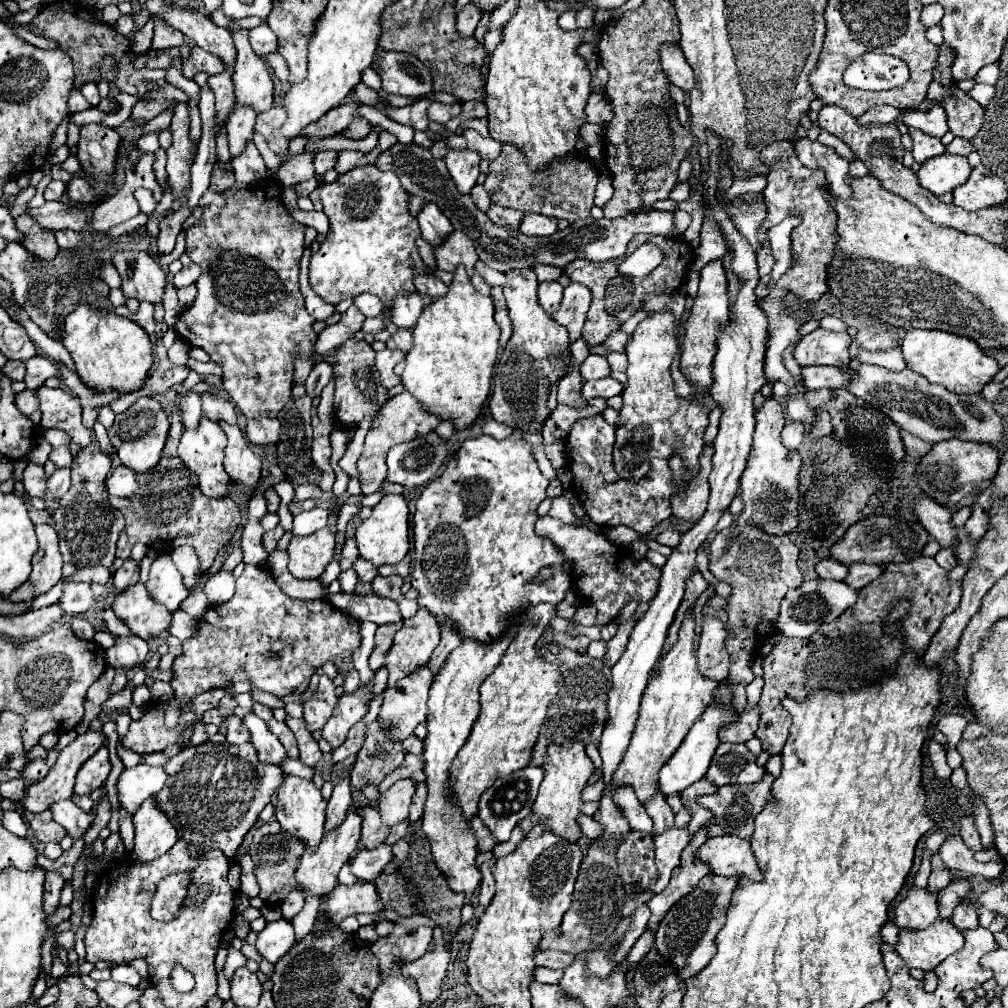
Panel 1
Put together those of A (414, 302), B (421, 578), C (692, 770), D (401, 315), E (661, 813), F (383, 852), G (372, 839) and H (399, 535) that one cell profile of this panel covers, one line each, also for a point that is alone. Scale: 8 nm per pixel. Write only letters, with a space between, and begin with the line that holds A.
A D
B
C
E
F
G
H

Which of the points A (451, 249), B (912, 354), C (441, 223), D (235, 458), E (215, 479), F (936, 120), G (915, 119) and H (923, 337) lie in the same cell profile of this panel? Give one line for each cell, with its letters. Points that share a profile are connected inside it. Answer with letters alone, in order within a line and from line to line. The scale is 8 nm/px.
A
B H
C
D
E
F G

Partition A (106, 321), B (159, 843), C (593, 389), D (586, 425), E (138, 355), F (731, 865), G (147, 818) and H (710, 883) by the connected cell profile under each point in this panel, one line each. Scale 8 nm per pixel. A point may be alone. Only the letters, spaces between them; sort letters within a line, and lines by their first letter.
A E
B G
C
D
F
H

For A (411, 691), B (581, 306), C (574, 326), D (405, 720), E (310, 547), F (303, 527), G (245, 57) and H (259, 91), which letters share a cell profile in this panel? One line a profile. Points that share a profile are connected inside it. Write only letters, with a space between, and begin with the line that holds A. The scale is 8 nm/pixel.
A D
B C
E
F
G H

